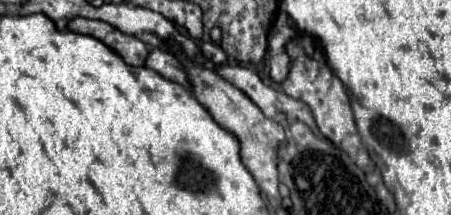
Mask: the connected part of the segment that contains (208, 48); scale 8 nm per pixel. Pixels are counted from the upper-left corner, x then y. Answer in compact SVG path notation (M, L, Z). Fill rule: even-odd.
M213 42L201 44L201 52L203 52L213 64L225 64L225 62L227 62L227 54L223 52L223 48L217 46L217 44L213 44Z

